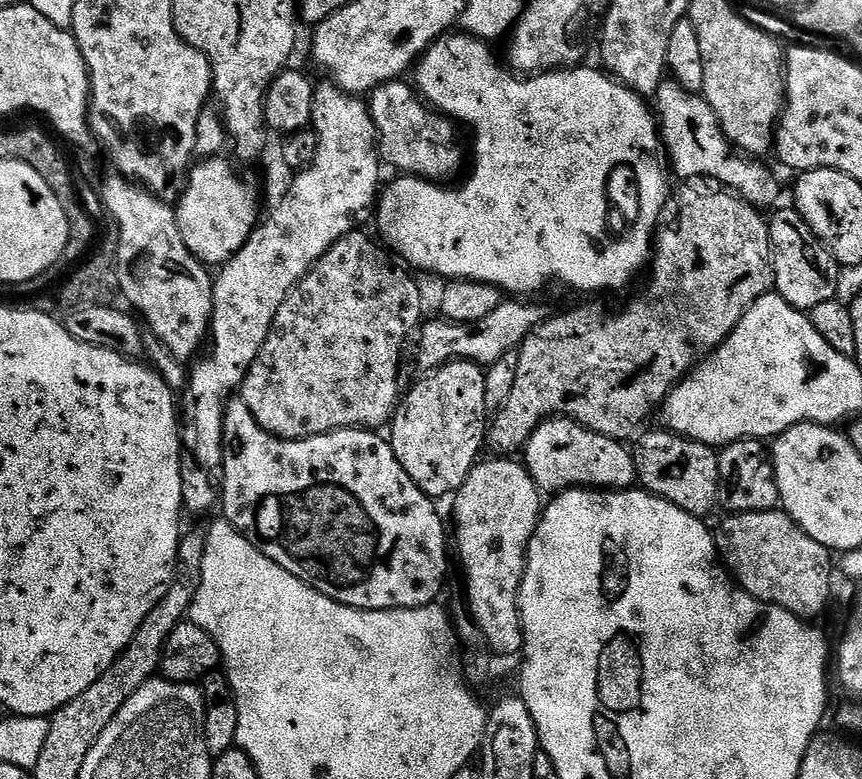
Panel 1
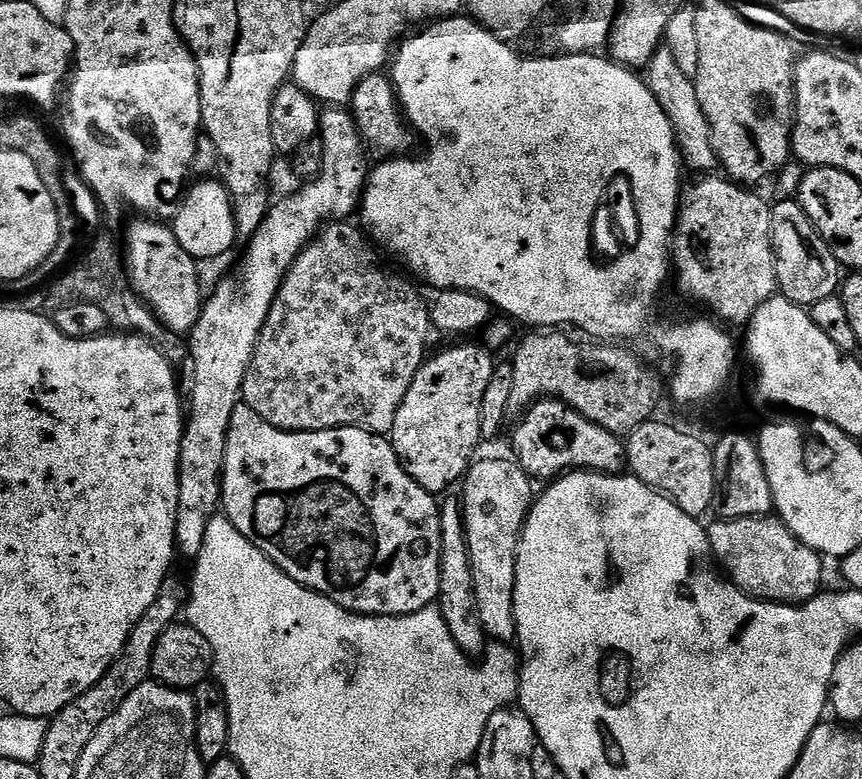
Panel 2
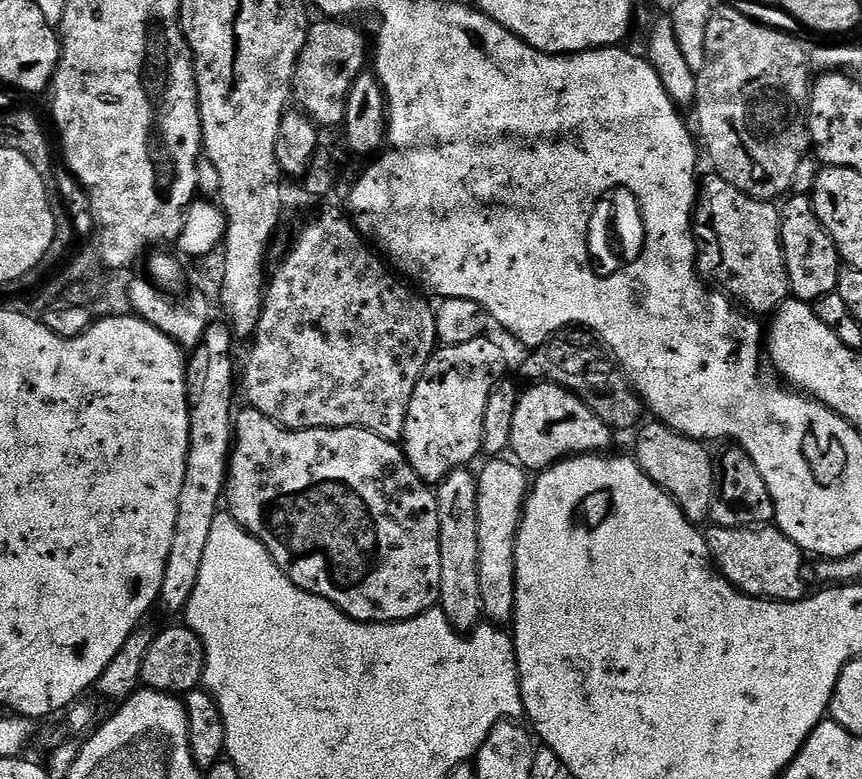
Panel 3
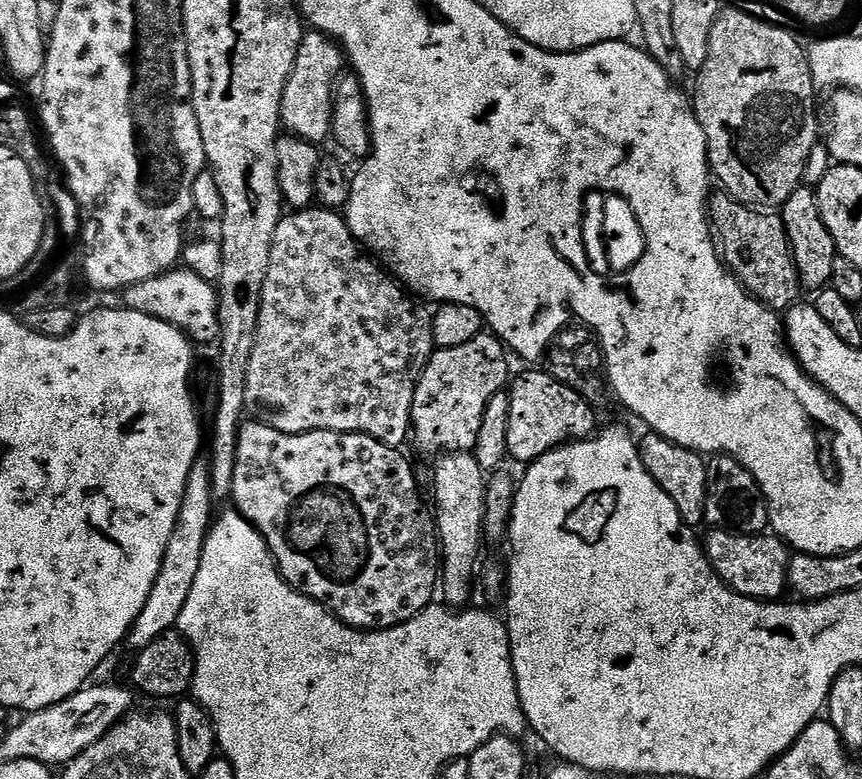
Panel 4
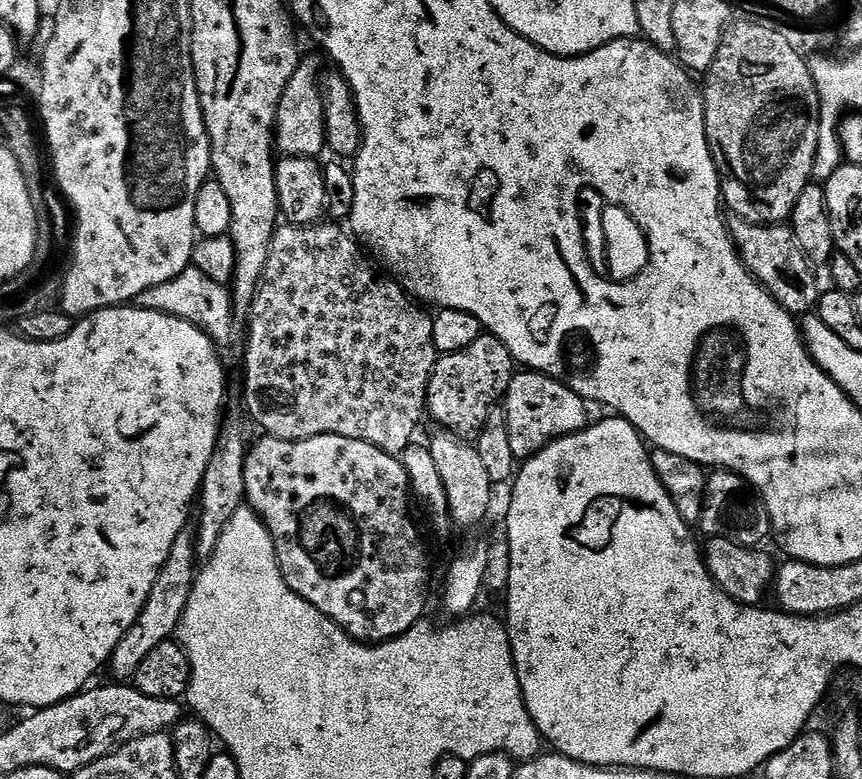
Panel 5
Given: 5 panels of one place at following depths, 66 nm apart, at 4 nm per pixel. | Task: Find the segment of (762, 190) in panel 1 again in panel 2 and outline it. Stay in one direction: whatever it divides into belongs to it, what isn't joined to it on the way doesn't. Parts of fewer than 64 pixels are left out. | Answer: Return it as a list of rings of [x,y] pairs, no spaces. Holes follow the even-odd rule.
[[[667,46],[659,48],[648,63],[646,83],[654,98],[658,98],[662,110],[666,110],[670,118],[683,163],[687,167],[689,164],[692,168],[704,168],[700,170],[715,169],[718,164],[716,148],[712,145],[712,131],[706,122],[706,114],[702,114],[702,106],[698,102],[696,81],[682,71]]]

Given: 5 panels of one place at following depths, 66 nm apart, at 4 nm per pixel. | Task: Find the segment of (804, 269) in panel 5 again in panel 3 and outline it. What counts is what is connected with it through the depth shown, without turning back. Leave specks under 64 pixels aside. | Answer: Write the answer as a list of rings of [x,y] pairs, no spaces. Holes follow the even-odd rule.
[[[709,174],[698,184],[694,235],[699,244],[701,273],[709,281],[717,280],[712,282],[737,305],[764,318],[764,315],[775,313],[789,299],[788,275],[780,241],[780,208],[775,203],[756,200],[721,176]]]

